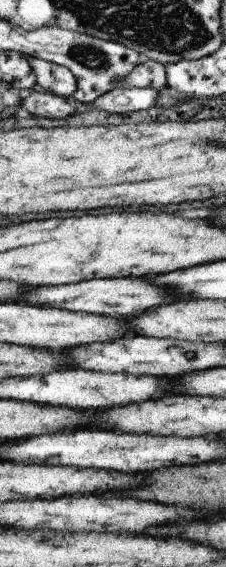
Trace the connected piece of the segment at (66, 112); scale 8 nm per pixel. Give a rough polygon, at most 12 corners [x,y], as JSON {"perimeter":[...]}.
{"perimeter":[[38,88],[21,107],[40,118],[77,114],[66,98]]}

